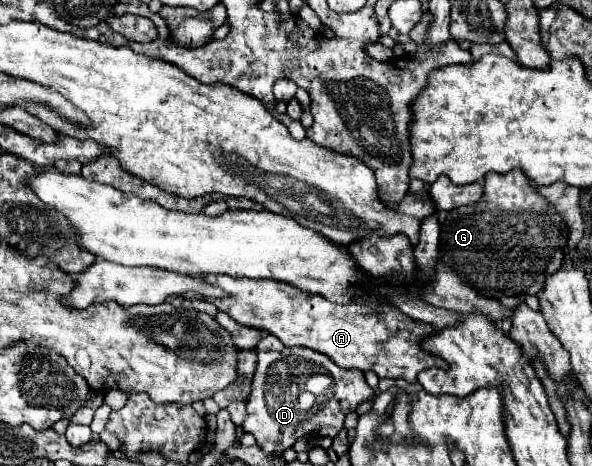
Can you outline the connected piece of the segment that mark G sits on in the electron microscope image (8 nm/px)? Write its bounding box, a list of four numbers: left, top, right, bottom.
[440,170,566,300]

